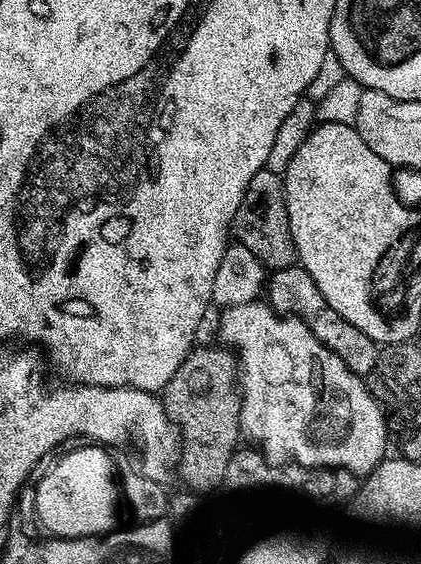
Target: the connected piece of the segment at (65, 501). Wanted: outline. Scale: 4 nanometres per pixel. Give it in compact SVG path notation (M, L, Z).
M81 444L81 447L75 448L63 455L43 476L34 487L33 501L34 501L34 517L38 518L40 524L48 531L47 534L58 538L83 538L103 536L116 527L117 520L117 498L119 502L119 486L117 483L117 475L113 468L113 460L109 456L110 451L99 444Z

